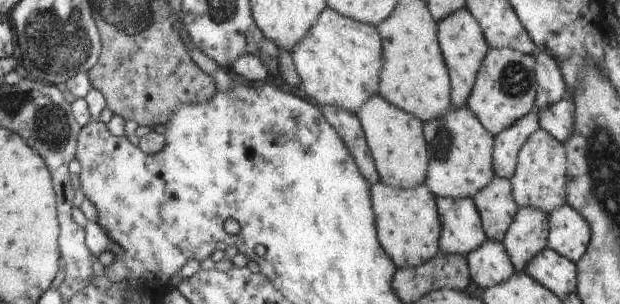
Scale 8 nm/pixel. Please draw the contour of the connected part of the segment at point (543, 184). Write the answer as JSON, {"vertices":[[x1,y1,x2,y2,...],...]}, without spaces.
{"vertices":[[541,128,533,132,517,156,516,172,511,180,512,196,518,208,538,208,550,214,566,205,566,151,565,143]]}

